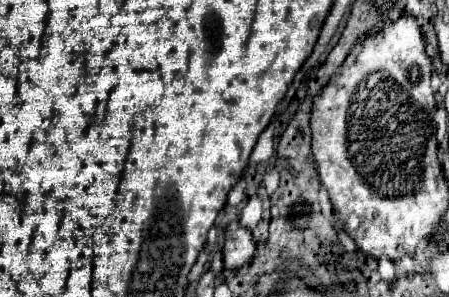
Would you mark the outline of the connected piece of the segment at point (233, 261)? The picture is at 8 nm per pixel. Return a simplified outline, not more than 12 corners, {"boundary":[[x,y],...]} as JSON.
{"boundary":[[249,230],[227,232],[225,270],[239,270],[253,260]]}

